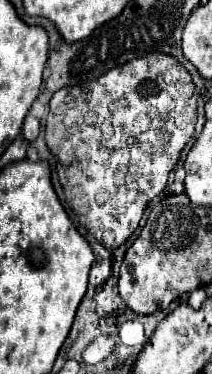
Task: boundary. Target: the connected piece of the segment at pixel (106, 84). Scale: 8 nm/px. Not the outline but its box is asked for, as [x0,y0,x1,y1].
[46,53,196,249]

